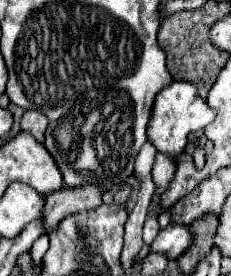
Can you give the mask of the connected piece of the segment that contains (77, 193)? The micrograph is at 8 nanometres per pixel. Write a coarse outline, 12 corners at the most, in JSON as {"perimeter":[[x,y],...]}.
{"perimeter":[[63,186],[45,200],[47,234],[65,216],[101,204],[101,188]]}

